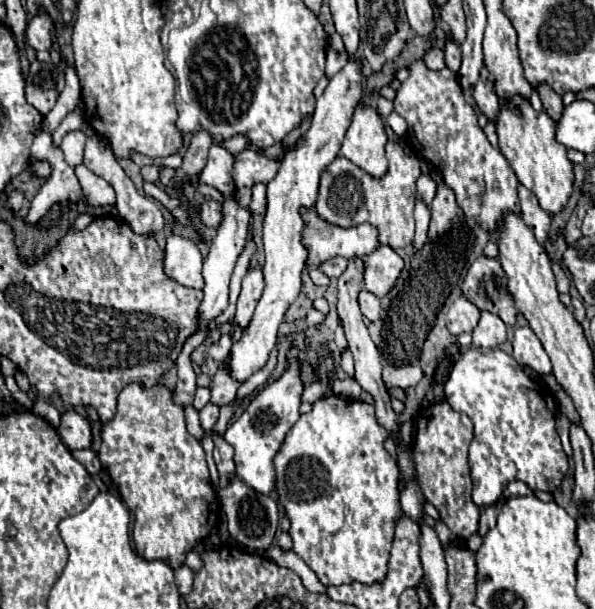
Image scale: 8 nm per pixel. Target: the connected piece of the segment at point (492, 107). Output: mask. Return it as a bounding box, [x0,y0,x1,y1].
[474,70,500,120]

